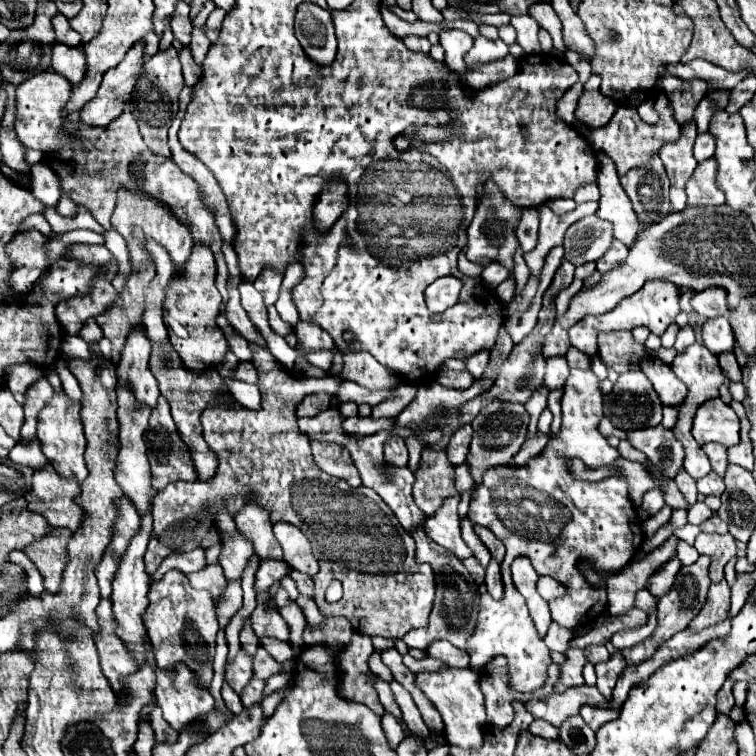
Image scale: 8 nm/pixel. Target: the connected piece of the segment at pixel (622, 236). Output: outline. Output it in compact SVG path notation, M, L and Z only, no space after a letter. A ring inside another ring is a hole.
M598 152L598 172L600 172L598 176L600 208L596 214L612 222L616 240L620 240L626 246L632 246L638 234L636 212L632 212L628 194L620 186L614 160L604 152Z

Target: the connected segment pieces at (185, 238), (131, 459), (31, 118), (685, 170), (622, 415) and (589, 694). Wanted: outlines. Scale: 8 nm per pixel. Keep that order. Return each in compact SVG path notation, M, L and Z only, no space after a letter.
M120 188L118 190L118 200L116 200L116 208L110 216L110 222L112 222L112 228L116 232L120 232L124 236L124 240L128 242L128 250L130 250L130 258L132 258L132 264L140 264L144 262L150 252L148 250L140 250L140 242L136 238L132 238L132 228L142 228L142 232L146 236L152 236L158 244L162 244L168 252L170 252L170 258L172 262L176 264L176 268L182 272L182 266L186 262L186 258L190 256L190 250L192 250L192 234L188 232L188 226L186 224L180 224L180 220L176 220L176 216L172 216L172 210L166 206L166 204L160 204L160 200L152 200L152 198L138 198L138 196L132 196L128 188Z
M118 384L116 392L118 392L118 420L120 420L120 450L118 450L120 456L116 458L116 482L120 484L122 492L134 502L138 512L144 514L152 504L152 498L156 496L156 490L150 484L150 466L144 444L144 432L148 430L148 416L152 410L140 408L140 404L136 404L132 388L124 388L124 384Z
M56 72L34 74L16 88L14 130L26 148L50 154L50 152L60 152L66 144L70 144L68 132L62 130L62 110L70 98L70 92L72 84L66 78L58 76Z
M692 120L692 124L684 124L680 140L664 144L658 152L658 156L662 158L662 162L666 166L668 178L672 182L670 200L672 200L672 206L674 206L676 212L686 208L686 190L684 190L684 186L686 186L688 178L692 176L694 168L698 166L694 156L692 156L692 146L694 146L696 134L698 134L696 124Z
M640 372L622 374L614 390L604 396L604 416L624 432L658 426L662 422L662 404L652 382Z
M618 682L614 688L614 698L608 702L596 686L578 686L578 688L568 688L566 692L552 692L544 700L530 700L526 702L526 710L540 720L546 720L554 726L560 726L568 716L574 716L582 704L590 706L604 706L604 708L620 708L622 704L622 684Z

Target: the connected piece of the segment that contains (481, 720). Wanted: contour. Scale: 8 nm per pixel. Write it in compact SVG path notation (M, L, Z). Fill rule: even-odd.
M448 668L444 672L424 672L415 675L415 685L428 696L444 720L444 736L450 746L478 750L482 748L482 728L486 724L484 696L480 676L472 668Z

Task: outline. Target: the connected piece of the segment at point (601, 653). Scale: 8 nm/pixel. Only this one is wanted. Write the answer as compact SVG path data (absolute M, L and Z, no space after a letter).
M588 646L586 648L586 658L588 658L588 662L596 664L596 662L602 662L602 660L608 660L610 654L608 654L606 646Z

